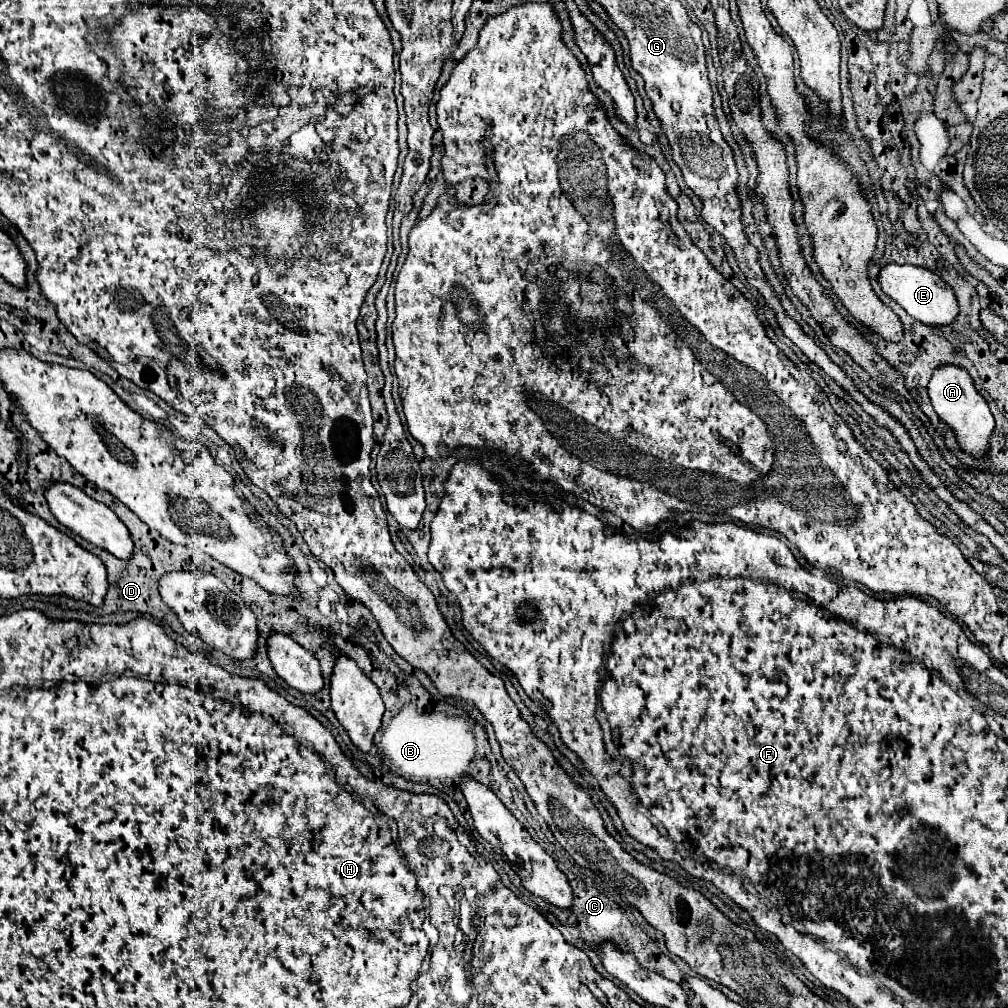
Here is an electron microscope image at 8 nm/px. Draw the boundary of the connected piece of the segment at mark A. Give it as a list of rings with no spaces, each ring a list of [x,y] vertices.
[[[940,366],[940,370],[932,374],[928,392],[934,412],[940,416],[942,422],[946,422],[954,430],[960,448],[970,456],[978,456],[978,458],[986,456],[990,448],[990,436],[994,432],[994,418],[982,394],[974,388],[970,374],[960,366]]]

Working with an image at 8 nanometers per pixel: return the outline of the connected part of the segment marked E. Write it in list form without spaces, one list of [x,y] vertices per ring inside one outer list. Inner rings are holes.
[[[890,262],[880,268],[878,282],[880,282],[880,288],[884,290],[884,294],[888,294],[892,300],[896,300],[912,318],[916,318],[928,326],[948,324],[958,314],[956,296],[952,294],[952,288],[942,278],[936,278],[936,274],[932,274],[930,270],[922,270],[912,264],[900,266],[900,264]]]

